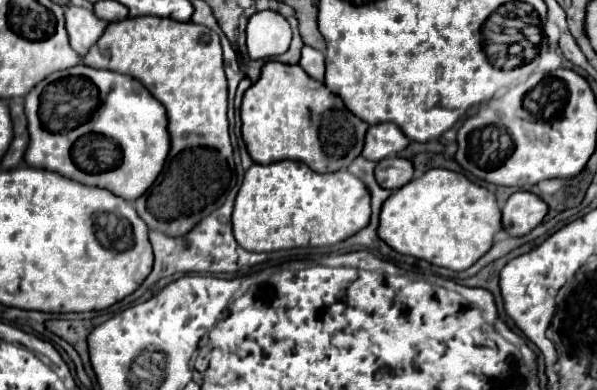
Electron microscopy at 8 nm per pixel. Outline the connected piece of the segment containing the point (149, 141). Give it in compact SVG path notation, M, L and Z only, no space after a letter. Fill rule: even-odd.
M83 63L57 71L25 95L24 112L29 132L27 165L109 189L129 201L135 201L147 191L169 153L163 105L135 77L115 71L91 69ZM93 115L95 125L81 125L93 119ZM79 141L85 143L75 149ZM71 149L77 165L71 159Z

